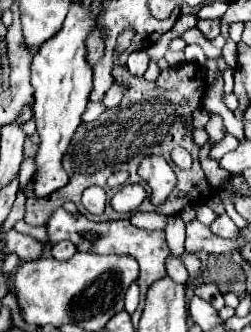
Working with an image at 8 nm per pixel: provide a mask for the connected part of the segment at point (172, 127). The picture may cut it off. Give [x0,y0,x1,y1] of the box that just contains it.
[24,62,214,226]

